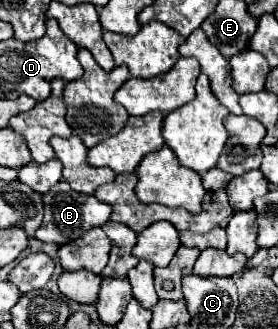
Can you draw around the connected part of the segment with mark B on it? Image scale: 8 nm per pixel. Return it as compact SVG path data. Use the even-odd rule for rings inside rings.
M65 180L57 182L47 194L43 194L43 206L45 206L45 218L41 228L35 232L35 238L41 242L55 242L55 244L67 244L79 236L83 236L87 230L103 226L111 218L111 206L99 202L95 196L79 194L67 186Z

